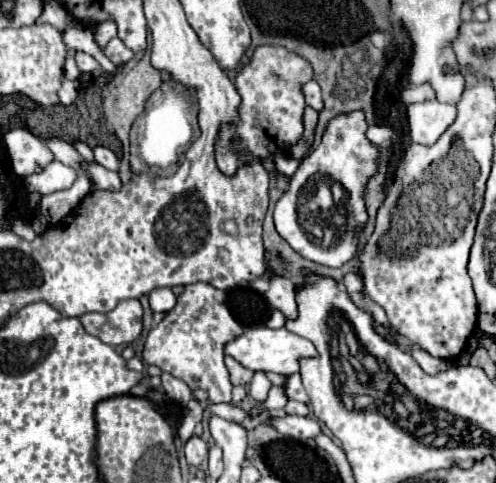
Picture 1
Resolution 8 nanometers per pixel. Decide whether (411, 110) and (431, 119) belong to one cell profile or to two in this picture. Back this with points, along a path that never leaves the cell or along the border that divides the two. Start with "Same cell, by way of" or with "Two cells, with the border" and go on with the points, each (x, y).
Same cell, by way of (421, 119)

